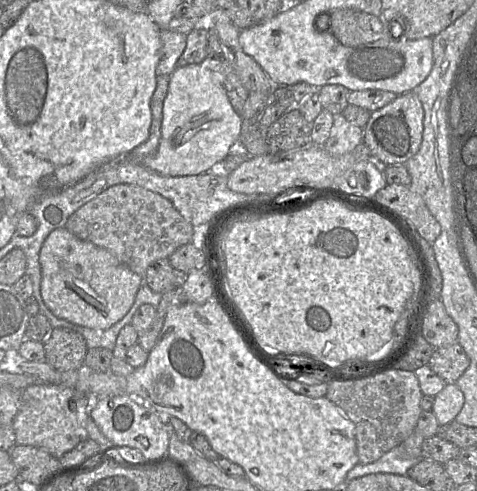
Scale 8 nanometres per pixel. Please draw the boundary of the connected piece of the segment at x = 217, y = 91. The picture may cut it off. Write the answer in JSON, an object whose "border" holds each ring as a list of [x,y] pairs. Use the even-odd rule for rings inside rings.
{"border":[[[189,64],[186,66],[177,66],[174,72],[170,75],[169,88],[164,100],[163,117],[161,122],[161,137],[159,145],[153,154],[146,156],[143,159],[143,165],[147,168],[163,175],[163,176],[189,176],[198,175],[209,172],[216,169],[231,153],[236,151],[236,145],[238,143],[242,127],[242,118],[233,108],[225,89],[221,85],[220,81],[214,77],[214,74],[207,68],[202,67],[199,64]]]}

